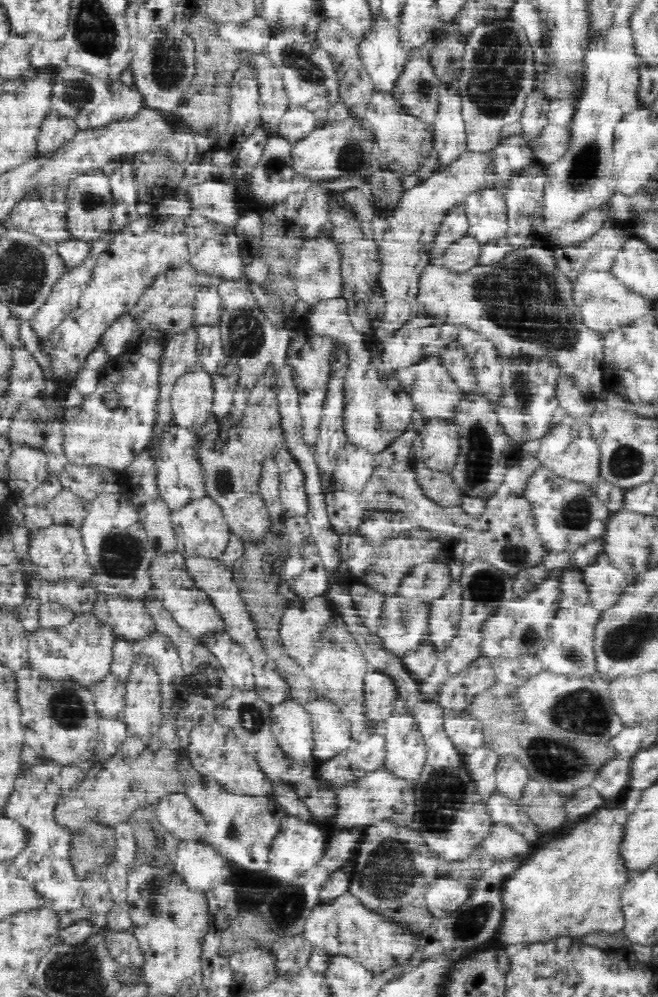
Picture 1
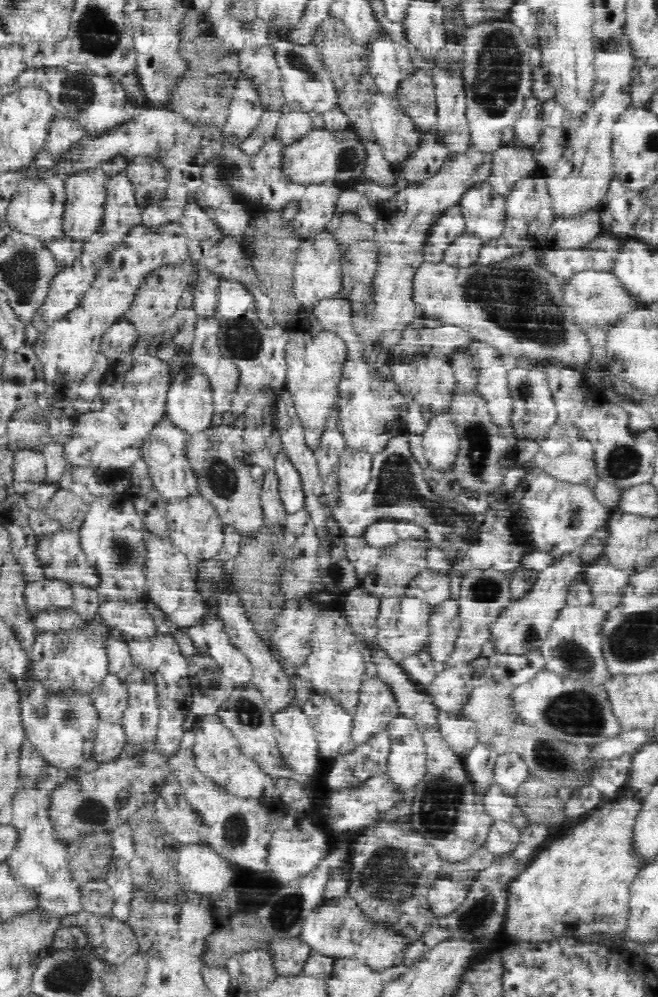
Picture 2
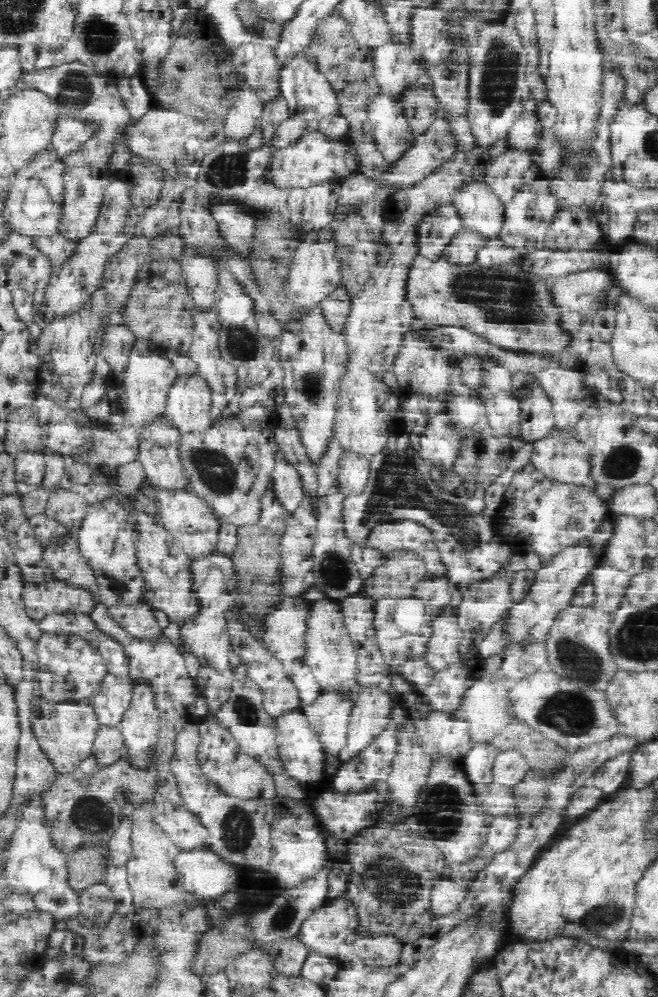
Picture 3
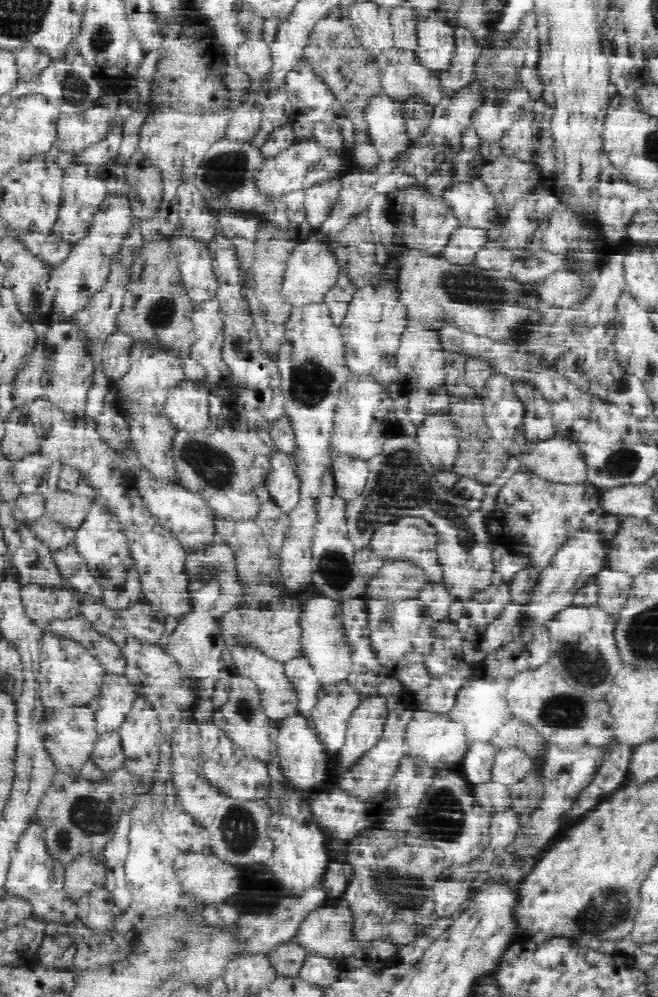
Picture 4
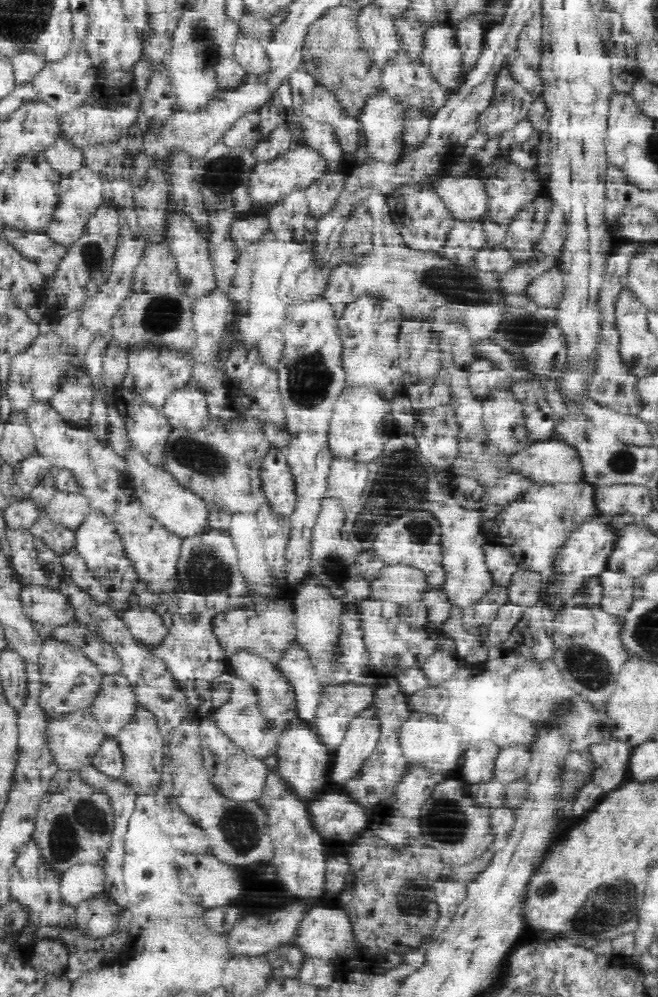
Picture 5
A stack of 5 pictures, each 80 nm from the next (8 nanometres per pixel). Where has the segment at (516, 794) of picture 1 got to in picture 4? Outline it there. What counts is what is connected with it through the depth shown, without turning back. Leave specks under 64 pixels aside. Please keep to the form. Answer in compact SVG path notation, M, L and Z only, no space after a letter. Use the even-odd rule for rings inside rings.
M512 746L508 750L500 750L493 764L492 788L497 790L507 788L522 781L524 776L533 770L535 770L533 760L520 748Z

